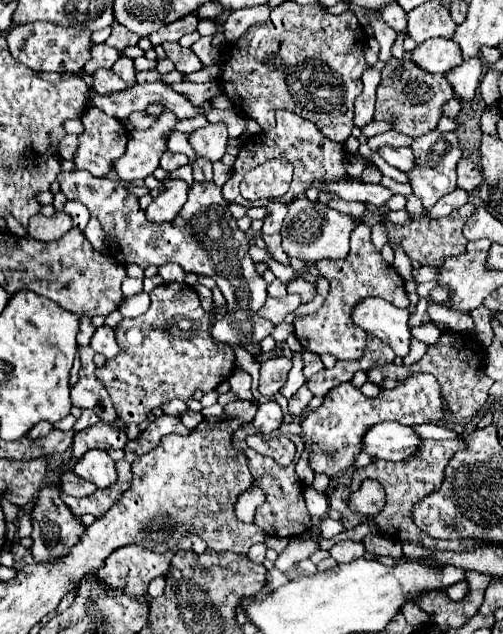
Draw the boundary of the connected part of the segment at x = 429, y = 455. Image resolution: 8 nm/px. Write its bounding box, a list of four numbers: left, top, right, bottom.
[329,439,467,549]

